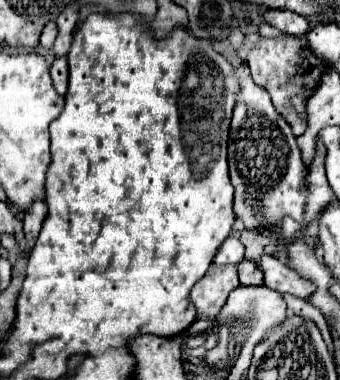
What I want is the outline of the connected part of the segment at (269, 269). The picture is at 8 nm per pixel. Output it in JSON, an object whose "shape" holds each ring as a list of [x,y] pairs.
{"shape":[[[262,254],[262,256],[254,258],[254,262],[264,272],[264,286],[268,286],[276,292],[288,292],[298,298],[306,298],[314,290],[314,286],[308,280],[302,280],[298,274],[290,272],[290,268],[286,268],[286,264],[282,264],[274,256]]]}

